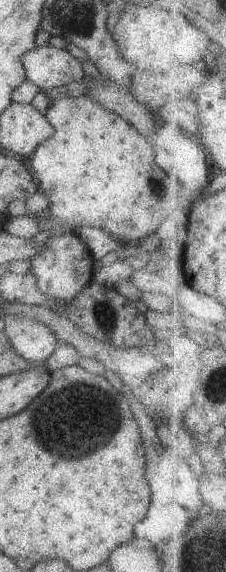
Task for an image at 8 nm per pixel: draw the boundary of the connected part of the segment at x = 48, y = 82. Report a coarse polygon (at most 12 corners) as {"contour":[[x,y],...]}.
{"contour":[[51,45],[22,56],[40,90],[84,80],[81,59]]}

